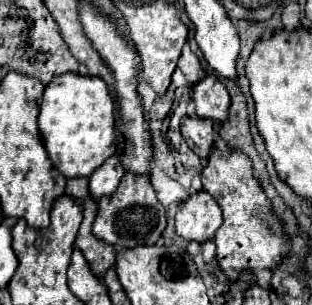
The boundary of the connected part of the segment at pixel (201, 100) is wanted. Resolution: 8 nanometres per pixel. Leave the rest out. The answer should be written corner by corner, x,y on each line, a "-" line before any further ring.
204,78
192,86
192,100
200,118
226,122
230,110
230,94
218,78

